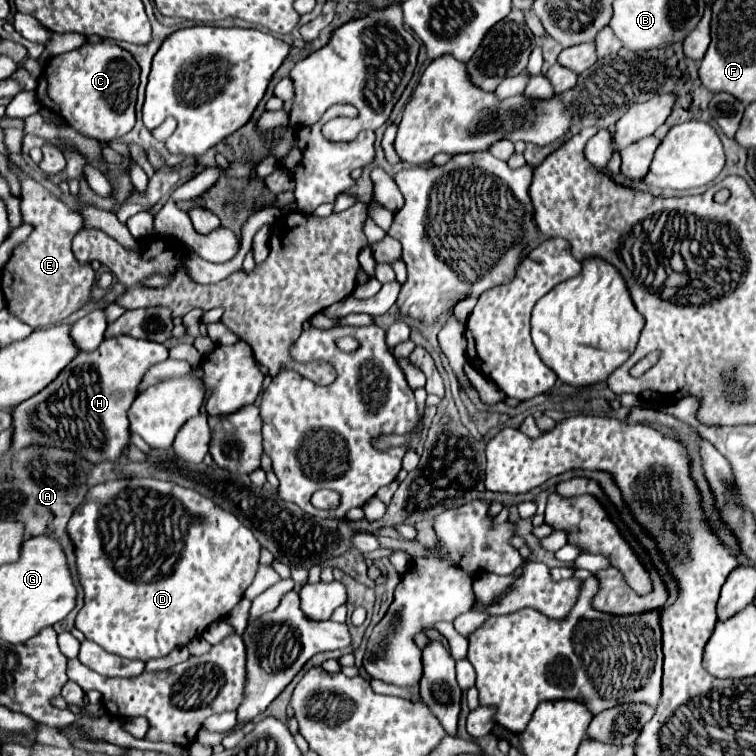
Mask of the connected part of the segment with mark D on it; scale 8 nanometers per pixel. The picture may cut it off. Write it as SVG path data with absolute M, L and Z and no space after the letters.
M130 478L130 480L116 480L108 484L108 490L104 486L98 486L92 490L92 494L86 498L80 508L72 514L68 526L68 536L74 544L74 556L76 556L76 570L78 570L78 580L84 588L84 606L76 616L76 628L92 642L100 644L106 652L122 656L122 658L138 658L138 660L150 660L150 658L160 658L166 656L172 648L176 646L186 646L192 638L200 636L212 622L222 620L228 616L228 612L242 600L244 590L248 584L254 580L254 574L258 570L258 556L260 556L260 544L252 536L252 530L244 528L232 512L220 508L212 498L202 496L200 492L194 492L192 488L182 488L178 484L172 484L168 480L156 480L156 478Z

